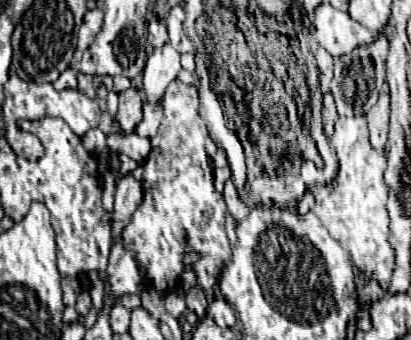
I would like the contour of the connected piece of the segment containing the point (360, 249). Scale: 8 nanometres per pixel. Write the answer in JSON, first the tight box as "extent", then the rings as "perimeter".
{"extent":[313,116,395,290],"perimeter":[[[363,116],[339,118],[335,124],[335,134],[331,136],[331,146],[339,158],[339,174],[331,184],[313,190],[317,200],[313,212],[329,234],[349,252],[353,264],[359,270],[371,272],[371,276],[387,290],[387,280],[391,278],[391,268],[395,254],[389,246],[389,216],[387,216],[387,188],[383,172],[387,166],[385,152],[377,152],[369,144],[367,120]]]}

